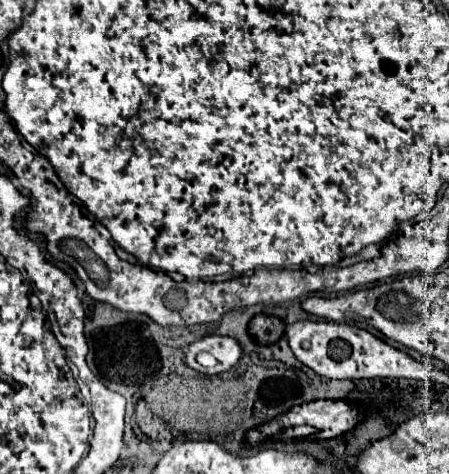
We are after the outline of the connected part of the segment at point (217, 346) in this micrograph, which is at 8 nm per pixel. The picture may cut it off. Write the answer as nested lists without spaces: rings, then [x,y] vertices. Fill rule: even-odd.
[[[211,334],[211,336],[205,336],[205,338],[201,338],[201,340],[193,342],[193,344],[189,344],[185,362],[187,362],[191,368],[195,368],[195,370],[199,370],[199,372],[203,372],[203,374],[219,374],[219,372],[229,370],[231,366],[235,366],[241,356],[243,356],[243,348],[241,348],[239,340],[235,340],[235,338],[231,338],[231,336]],[[199,352],[209,352],[209,354],[213,354],[213,356],[219,360],[219,364],[217,364],[215,368],[205,368],[205,366],[201,366],[201,364],[195,360]]]

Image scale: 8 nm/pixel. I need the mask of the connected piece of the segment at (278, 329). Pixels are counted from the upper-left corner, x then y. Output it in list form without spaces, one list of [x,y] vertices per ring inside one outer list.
[[[257,314],[249,322],[249,334],[259,342],[259,344],[271,344],[277,342],[285,334],[285,322],[277,316],[267,316],[267,314]]]

